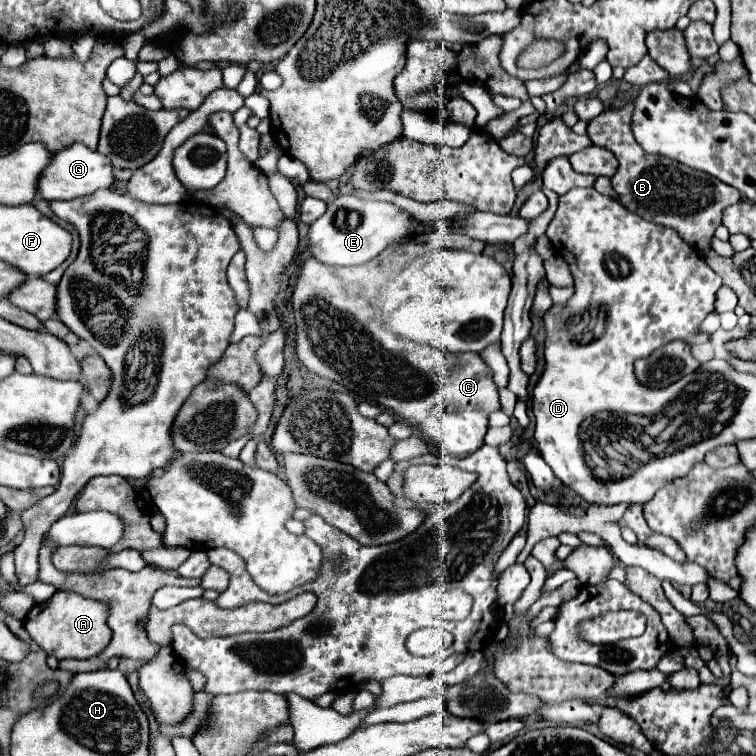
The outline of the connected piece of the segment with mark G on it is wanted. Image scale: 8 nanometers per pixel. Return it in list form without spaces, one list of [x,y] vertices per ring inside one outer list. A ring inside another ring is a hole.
[[[76,142],[52,156],[48,168],[44,168],[42,174],[38,176],[36,186],[38,186],[38,196],[44,200],[72,200],[76,196],[86,196],[100,188],[108,188],[112,182],[114,178],[110,160],[106,156],[100,156],[100,152],[94,152],[84,144]]]

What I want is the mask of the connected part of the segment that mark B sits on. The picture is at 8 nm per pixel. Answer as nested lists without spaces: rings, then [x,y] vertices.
[[[626,100],[620,108],[604,110],[586,128],[592,144],[608,148],[620,162],[618,172],[612,178],[612,188],[618,194],[618,202],[644,220],[678,230],[680,236],[688,244],[698,246],[700,252],[712,248],[710,240],[714,230],[720,226],[722,210],[736,204],[742,198],[740,192],[706,172],[698,172],[688,166],[664,166],[664,158],[644,152],[632,134],[632,112],[634,100]]]

